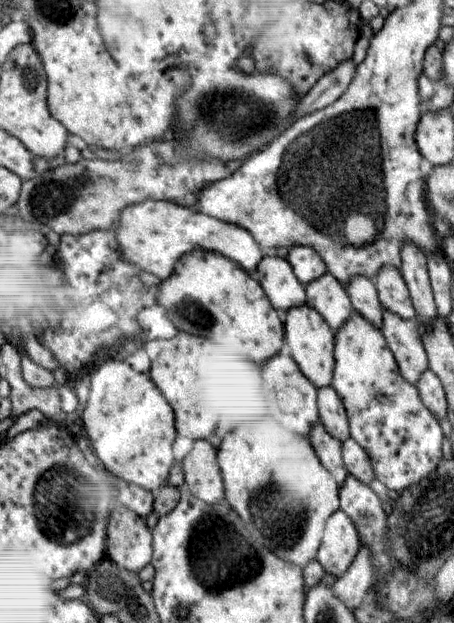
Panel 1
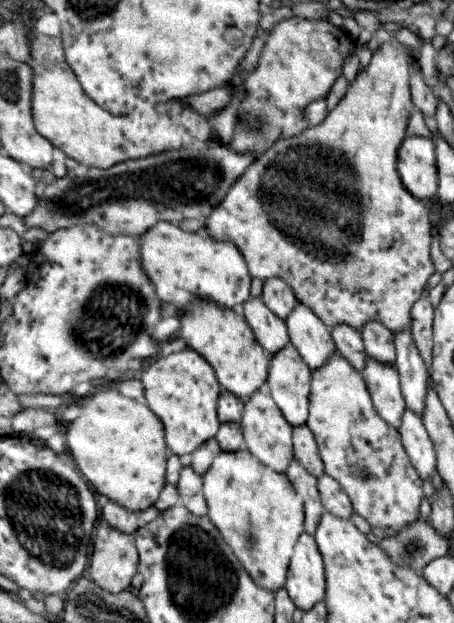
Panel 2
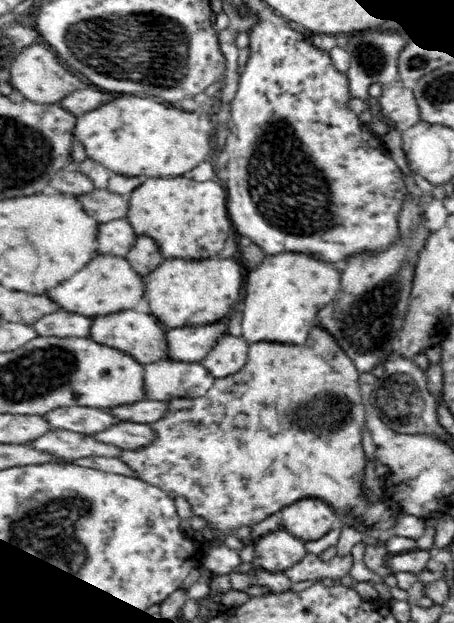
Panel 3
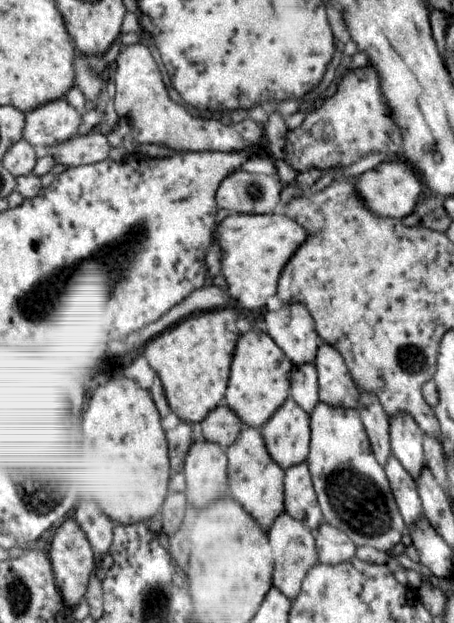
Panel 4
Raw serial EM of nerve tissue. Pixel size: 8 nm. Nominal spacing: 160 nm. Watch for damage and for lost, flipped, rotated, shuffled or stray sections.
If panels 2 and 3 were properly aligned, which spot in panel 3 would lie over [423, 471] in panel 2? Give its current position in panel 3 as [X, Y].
[16, 425]

